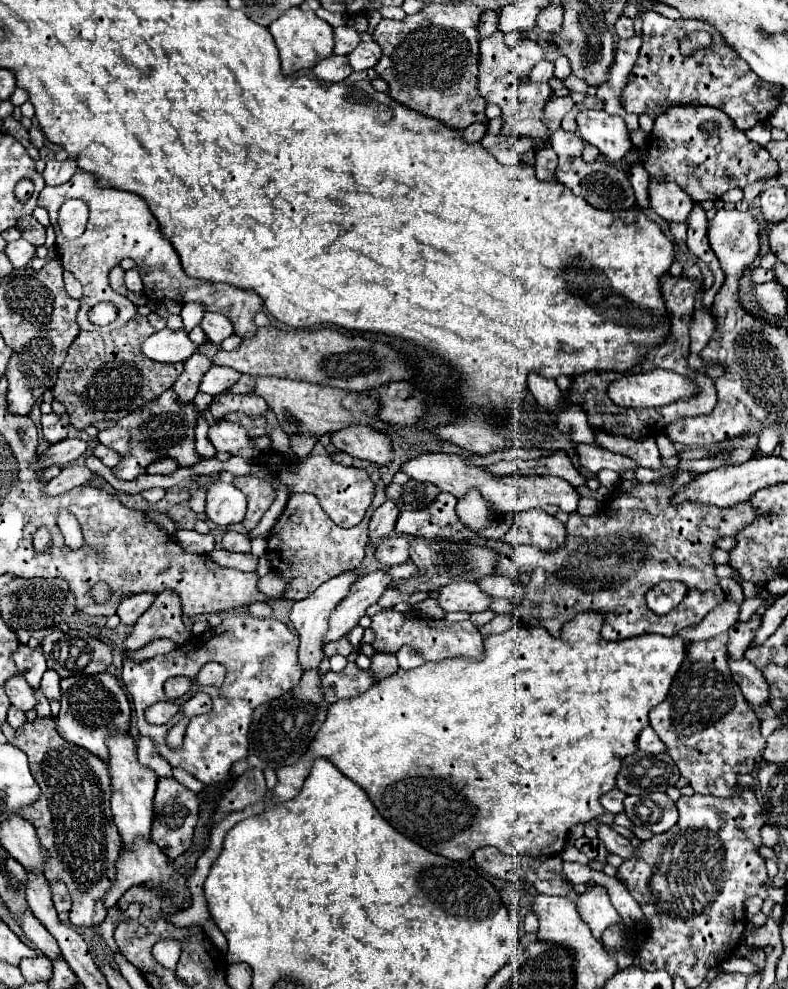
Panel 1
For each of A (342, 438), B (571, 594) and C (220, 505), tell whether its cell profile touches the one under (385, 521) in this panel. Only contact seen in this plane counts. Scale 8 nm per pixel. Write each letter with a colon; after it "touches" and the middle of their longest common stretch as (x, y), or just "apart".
A: apart
B: touches (395, 522)
C: apart

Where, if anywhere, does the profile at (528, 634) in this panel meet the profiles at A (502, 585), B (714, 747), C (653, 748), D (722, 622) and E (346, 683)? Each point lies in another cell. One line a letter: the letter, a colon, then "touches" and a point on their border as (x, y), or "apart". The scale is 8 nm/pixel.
A: apart
B: touches (669, 686)
C: touches (638, 733)
D: touches (681, 638)
E: touches (352, 696)

